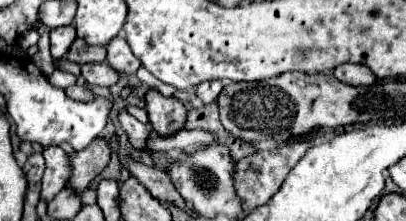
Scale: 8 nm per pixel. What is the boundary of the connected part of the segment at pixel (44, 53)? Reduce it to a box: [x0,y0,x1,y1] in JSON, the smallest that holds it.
[32,21,55,74]

